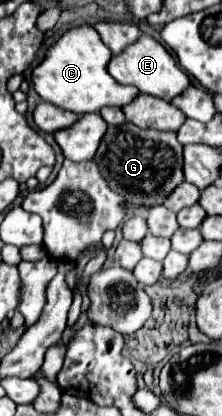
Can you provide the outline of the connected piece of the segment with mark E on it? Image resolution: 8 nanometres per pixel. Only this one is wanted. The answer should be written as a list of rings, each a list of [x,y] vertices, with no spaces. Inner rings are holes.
[[[141,36],[133,46],[129,46],[129,50],[125,50],[125,54],[113,56],[113,60],[109,62],[109,74],[119,84],[137,86],[141,92],[157,96],[157,98],[163,98],[167,102],[171,102],[185,88],[191,86],[191,80],[189,80],[187,72],[183,72],[181,66],[173,60],[173,56],[165,50],[165,46],[161,46],[151,36]]]

